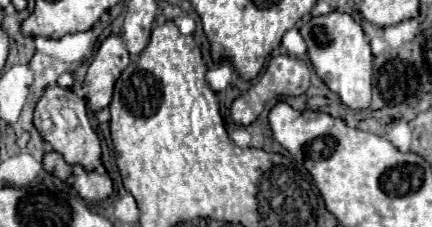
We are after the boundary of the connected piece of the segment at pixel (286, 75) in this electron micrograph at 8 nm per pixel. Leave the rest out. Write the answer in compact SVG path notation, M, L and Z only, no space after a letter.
M290 55L272 57L266 71L258 79L258 83L252 85L246 93L242 93L240 97L234 99L234 103L230 107L230 115L232 115L234 123L250 125L262 113L266 101L270 101L272 97L278 97L278 95L302 95L302 93L306 93L308 87L310 87L310 71L308 71L304 61L300 61L296 57L290 57Z

